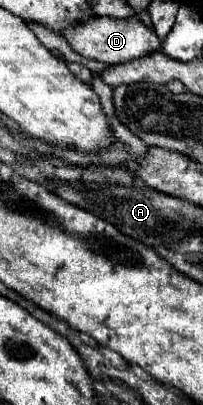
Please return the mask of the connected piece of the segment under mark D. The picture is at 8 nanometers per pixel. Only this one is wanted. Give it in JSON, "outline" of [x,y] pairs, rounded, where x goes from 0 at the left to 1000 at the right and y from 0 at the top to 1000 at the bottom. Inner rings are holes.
{"outline":[[[463,40],[463,44],[443,44],[384,64],[335,64],[315,94],[404,138],[493,148],[493,153],[542,158],[542,163],[739,138],[739,133],[778,128],[798,114],[798,99],[759,84],[759,74],[709,64],[680,44],[571,49],[571,44],[532,44],[532,40]]]}

